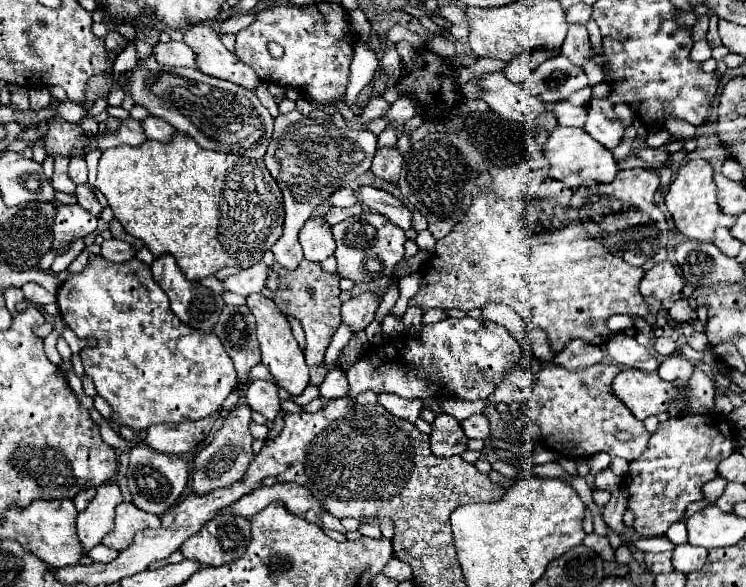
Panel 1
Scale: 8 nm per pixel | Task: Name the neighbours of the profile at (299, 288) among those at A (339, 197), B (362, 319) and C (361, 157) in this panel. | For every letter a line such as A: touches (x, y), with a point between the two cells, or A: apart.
A: apart
B: touches (340, 316)
C: touches (285, 269)

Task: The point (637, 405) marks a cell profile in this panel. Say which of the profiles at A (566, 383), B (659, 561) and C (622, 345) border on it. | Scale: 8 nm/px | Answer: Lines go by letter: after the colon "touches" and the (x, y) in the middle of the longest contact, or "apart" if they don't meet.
A: touches (621, 400)
B: apart
C: touches (638, 370)

